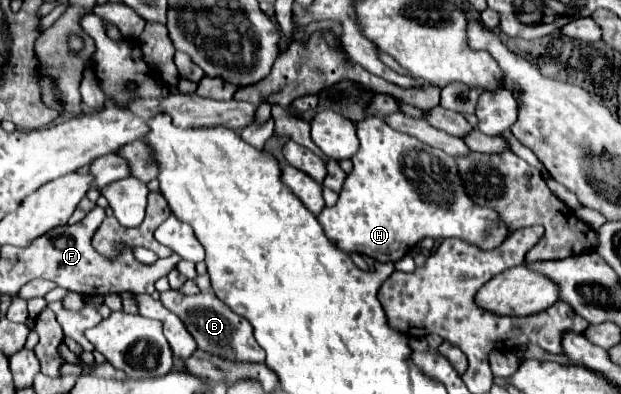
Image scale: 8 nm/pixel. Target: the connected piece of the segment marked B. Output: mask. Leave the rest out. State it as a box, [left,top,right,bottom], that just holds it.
[161,290,265,362]

